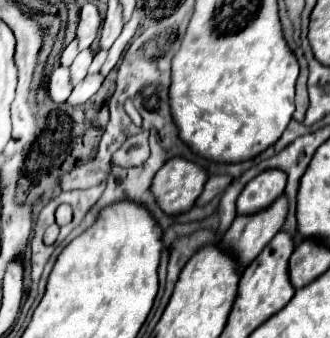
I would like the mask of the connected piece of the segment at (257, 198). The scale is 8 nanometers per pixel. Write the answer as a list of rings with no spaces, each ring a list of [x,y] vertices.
[[[269,169],[249,181],[237,199],[237,215],[253,215],[273,205],[285,191],[285,173]]]

